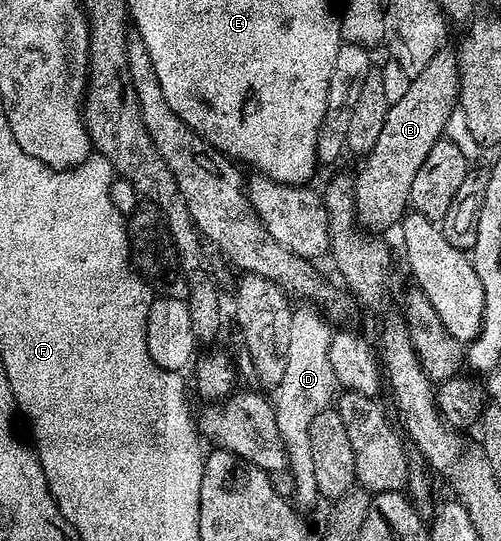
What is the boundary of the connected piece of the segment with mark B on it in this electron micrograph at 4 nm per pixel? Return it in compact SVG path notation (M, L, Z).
M444 50L435 55L433 62L429 62L429 66L421 70L421 74L411 77L409 90L397 102L391 104L389 114L385 114L385 127L381 129L373 150L365 153L364 160L367 161L364 162L359 177L354 177L355 219L366 231L372 234L387 234L383 232L389 231L394 224L396 227L407 215L411 203L413 178L417 175L417 170L421 170L421 165L425 163L429 150L433 150L438 140L444 139L449 118L458 107L459 58L454 51Z

